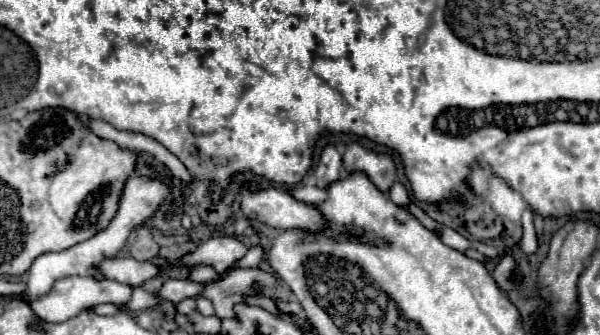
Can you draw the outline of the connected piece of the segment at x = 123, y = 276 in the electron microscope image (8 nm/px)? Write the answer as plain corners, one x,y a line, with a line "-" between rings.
112,258
102,262
100,270
110,280
128,286
142,286
160,272
160,266
154,262
138,262
134,258

